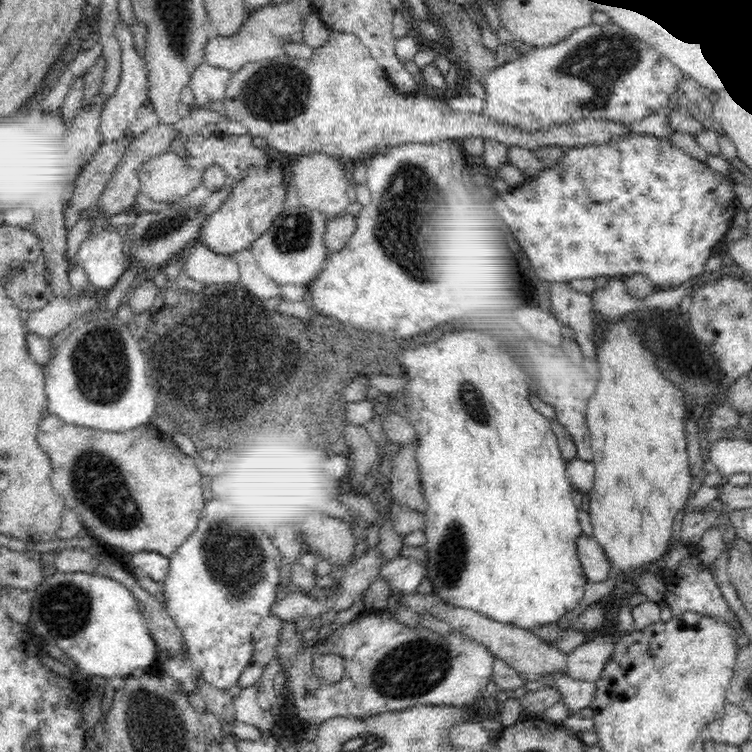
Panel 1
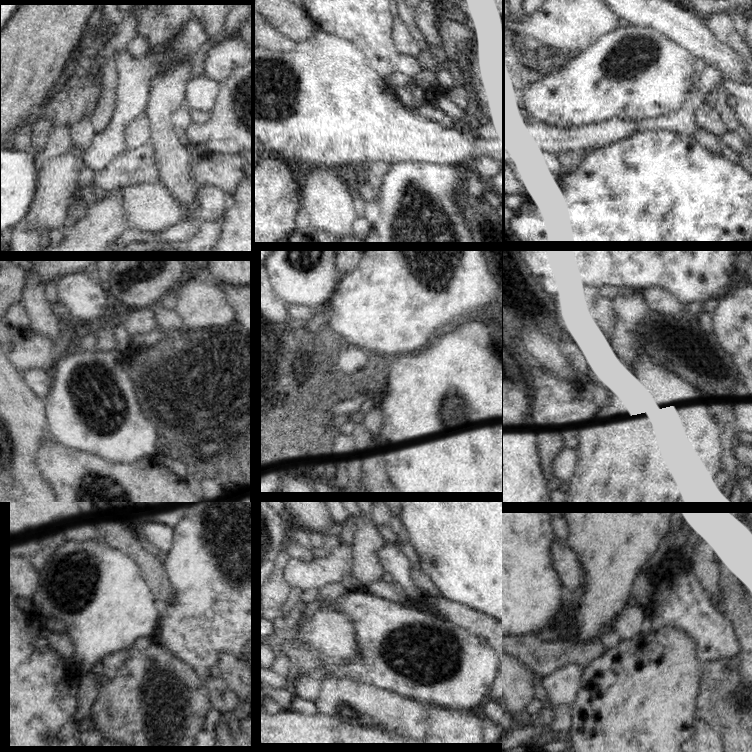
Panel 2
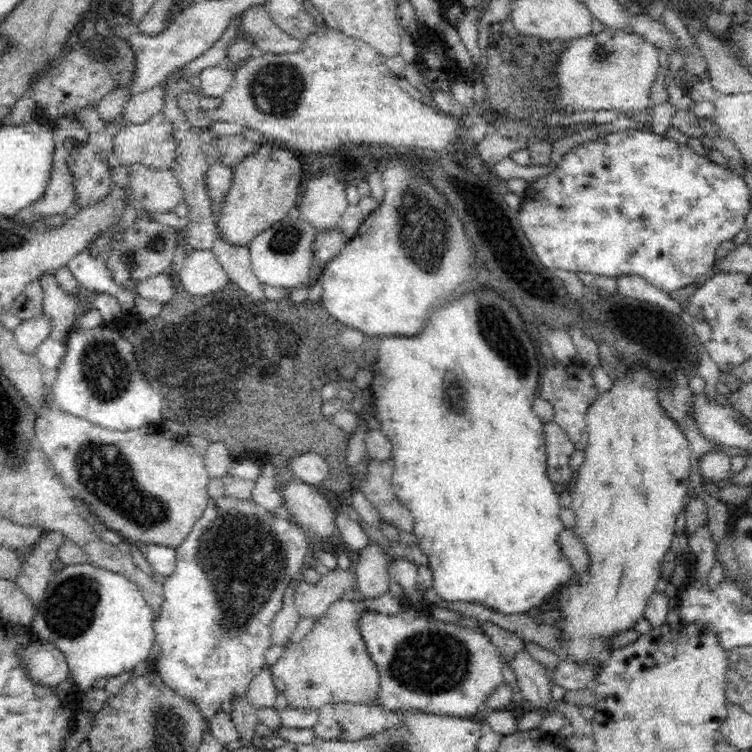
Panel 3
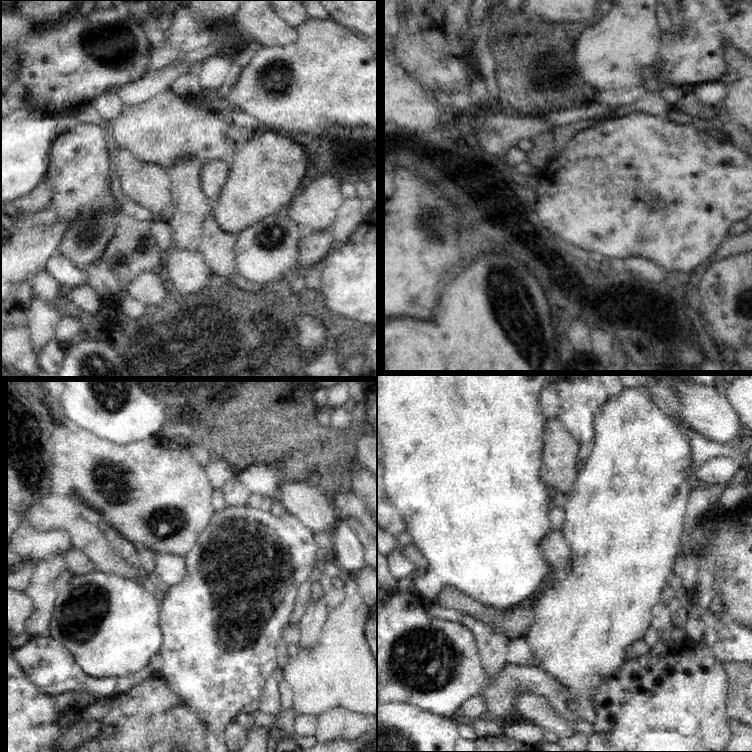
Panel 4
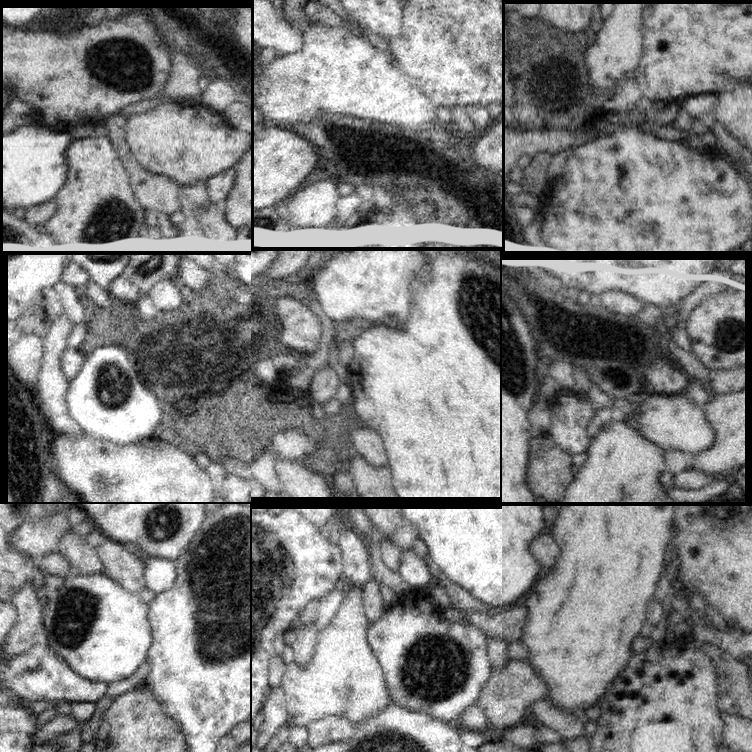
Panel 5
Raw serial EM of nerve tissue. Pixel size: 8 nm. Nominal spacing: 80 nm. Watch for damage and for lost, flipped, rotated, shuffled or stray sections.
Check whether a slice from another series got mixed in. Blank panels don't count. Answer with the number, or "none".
none

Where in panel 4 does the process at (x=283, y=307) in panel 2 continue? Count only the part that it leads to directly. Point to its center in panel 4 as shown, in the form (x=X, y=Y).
(x=218, y=248)

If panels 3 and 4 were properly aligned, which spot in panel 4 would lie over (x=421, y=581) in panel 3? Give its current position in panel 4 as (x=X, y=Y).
(x=409, y=580)

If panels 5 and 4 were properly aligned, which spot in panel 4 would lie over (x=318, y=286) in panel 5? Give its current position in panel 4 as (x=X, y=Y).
(x=331, y=283)

